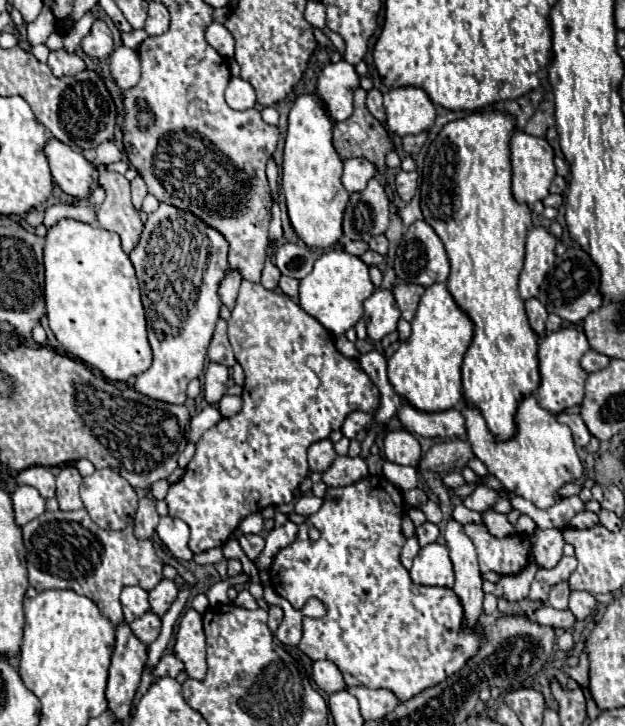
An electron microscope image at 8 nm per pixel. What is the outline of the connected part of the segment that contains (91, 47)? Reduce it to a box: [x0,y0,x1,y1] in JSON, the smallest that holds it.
[80,20,114,58]

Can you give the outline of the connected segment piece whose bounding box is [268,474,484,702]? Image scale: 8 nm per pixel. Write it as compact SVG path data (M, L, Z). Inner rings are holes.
M378 474L366 476L366 478L362 478L362 480L354 482L354 484L348 484L348 486L328 488L328 490L326 490L326 496L324 496L322 508L320 508L316 514L312 514L310 518L306 518L304 524L298 526L298 538L296 538L288 548L280 550L280 552L274 556L274 562L272 562L270 572L268 572L268 574L270 574L270 586L272 586L280 596L284 596L296 610L300 610L300 608L306 604L306 600L308 600L310 596L320 598L320 600L326 604L326 608L328 608L326 616L322 616L322 618L304 618L304 620L302 620L302 640L300 640L298 648L300 648L310 660L330 660L330 662L334 662L334 664L338 666L338 670L342 672L342 676L344 676L346 688L350 688L350 686L386 688L386 690L394 692L400 702L406 702L406 700L414 698L414 696L420 694L422 690L426 690L426 688L430 688L430 686L436 686L438 682L446 680L446 678L452 676L454 672L462 670L462 666L480 650L480 646L482 646L482 642L484 642L484 636L482 636L482 628L480 628L480 626L476 626L474 632L464 632L464 630L462 630L462 626L464 626L462 602L458 602L458 596L454 594L452 588L442 588L442 586L418 586L418 584L414 584L414 582L410 580L408 570L406 570L406 568L402 566L402 562L400 562L400 550L402 550L402 546L404 546L404 542L406 542L406 538L404 538L402 530L400 530L402 516L406 514L406 508L404 508L404 506L406 506L406 502L404 502L402 490L398 490L398 488L396 488L390 480L386 480L386 476L382 476L382 474L380 474L380 476L378 476ZM310 528L316 528L316 530L320 532L320 538L318 538L318 540L312 540L312 538L308 536Z

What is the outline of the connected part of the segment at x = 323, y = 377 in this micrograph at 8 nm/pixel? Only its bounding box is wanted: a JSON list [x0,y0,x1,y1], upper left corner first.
[166,280,380,554]

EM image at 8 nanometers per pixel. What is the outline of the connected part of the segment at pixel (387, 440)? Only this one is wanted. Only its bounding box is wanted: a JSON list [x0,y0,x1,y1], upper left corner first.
[384,430,422,466]

